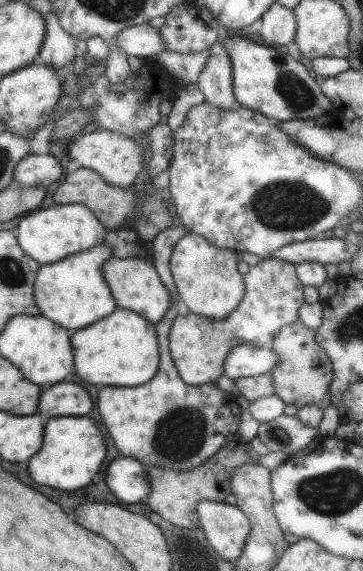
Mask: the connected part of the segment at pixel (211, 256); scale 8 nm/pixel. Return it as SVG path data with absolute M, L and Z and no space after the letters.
M187 232L176 240L168 265L177 296L189 312L219 320L237 307L245 294L242 275L237 271L238 260L238 252L215 247L199 234Z

